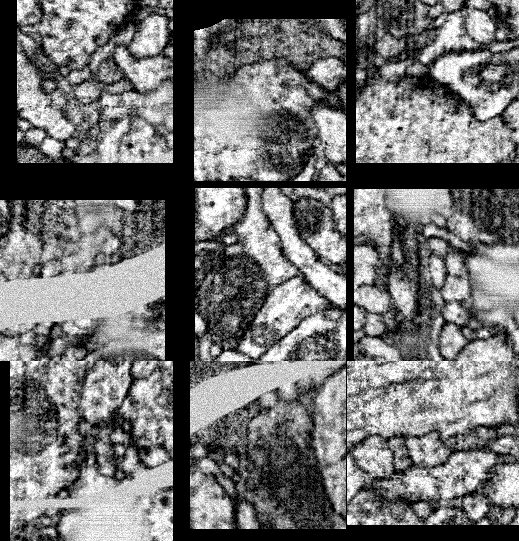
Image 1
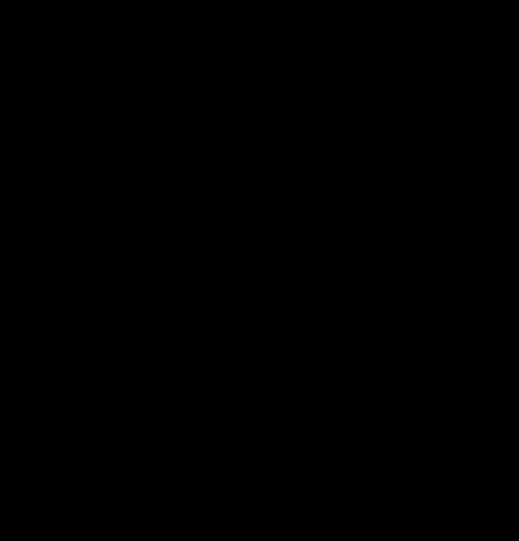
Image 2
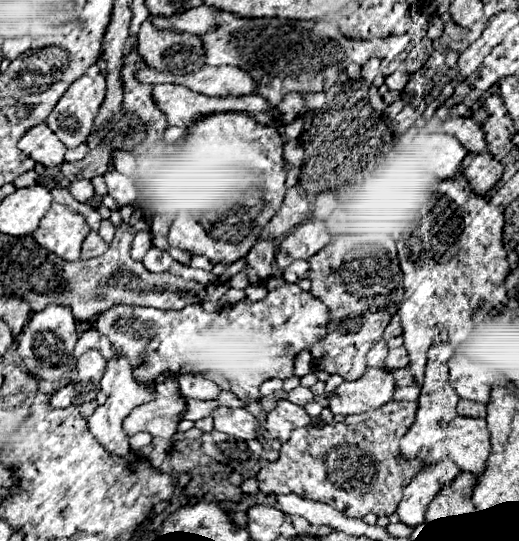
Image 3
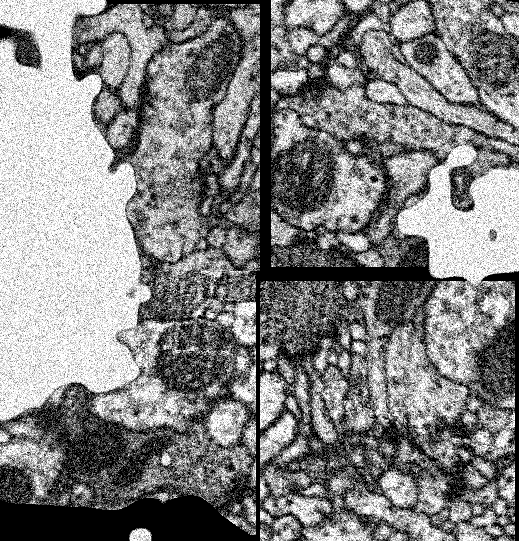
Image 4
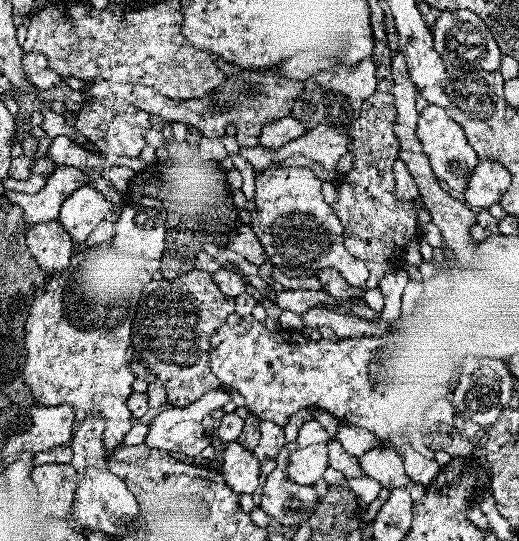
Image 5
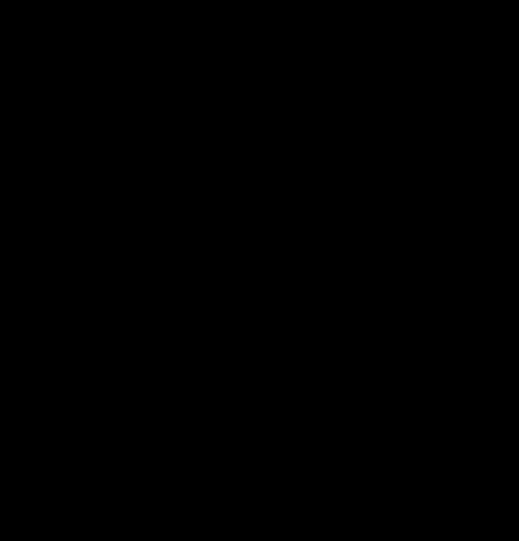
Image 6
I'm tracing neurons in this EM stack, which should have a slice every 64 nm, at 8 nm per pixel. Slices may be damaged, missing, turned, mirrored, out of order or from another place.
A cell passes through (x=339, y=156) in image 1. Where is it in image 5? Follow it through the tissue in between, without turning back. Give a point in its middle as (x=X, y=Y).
(x=79, y=215)

